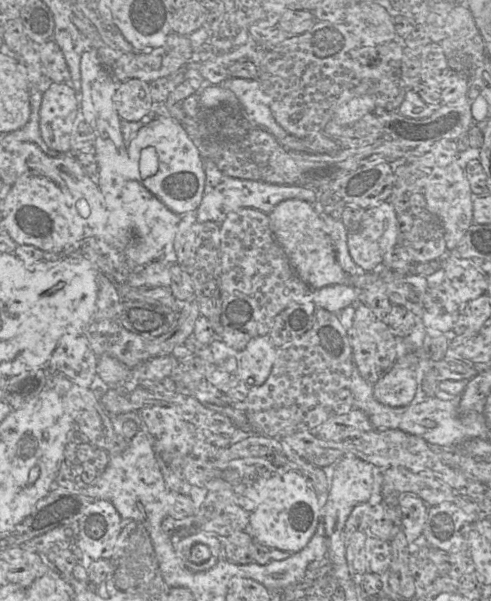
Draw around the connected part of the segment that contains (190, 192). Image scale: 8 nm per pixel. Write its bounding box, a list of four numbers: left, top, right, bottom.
[127,117,206,215]

